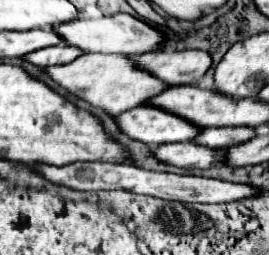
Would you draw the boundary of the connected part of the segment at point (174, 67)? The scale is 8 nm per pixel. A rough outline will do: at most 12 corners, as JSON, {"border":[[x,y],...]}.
{"border":[[207,51],[133,57],[167,85],[191,85],[211,69]]}

